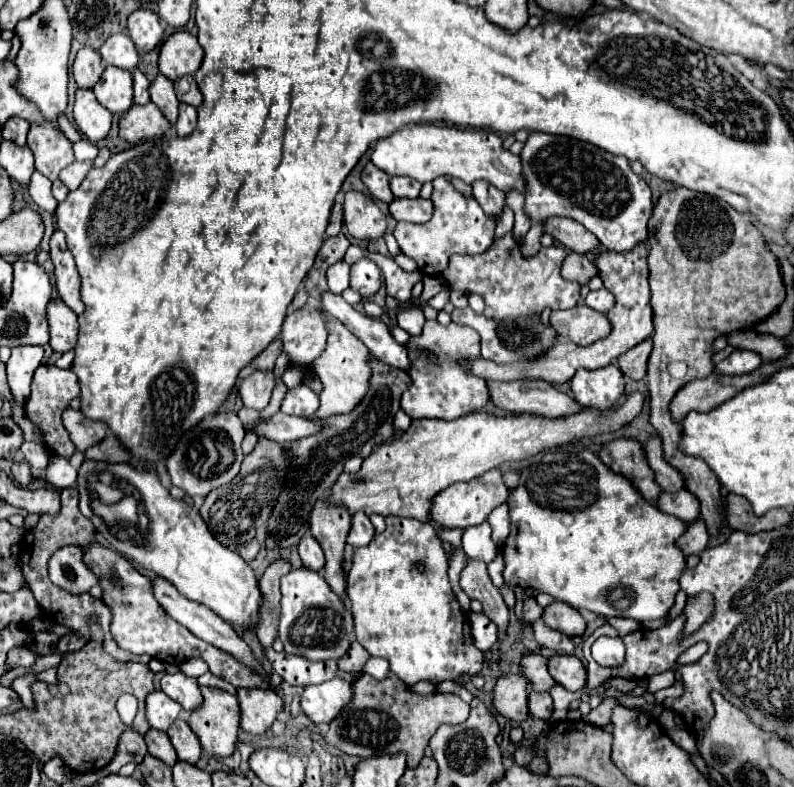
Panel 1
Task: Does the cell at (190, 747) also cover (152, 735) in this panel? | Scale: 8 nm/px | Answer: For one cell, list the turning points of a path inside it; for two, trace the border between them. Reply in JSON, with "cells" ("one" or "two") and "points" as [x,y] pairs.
{"cells":"two","points":[[167,732],[169,740],[172,742],[173,748],[176,750],[179,760]]}

